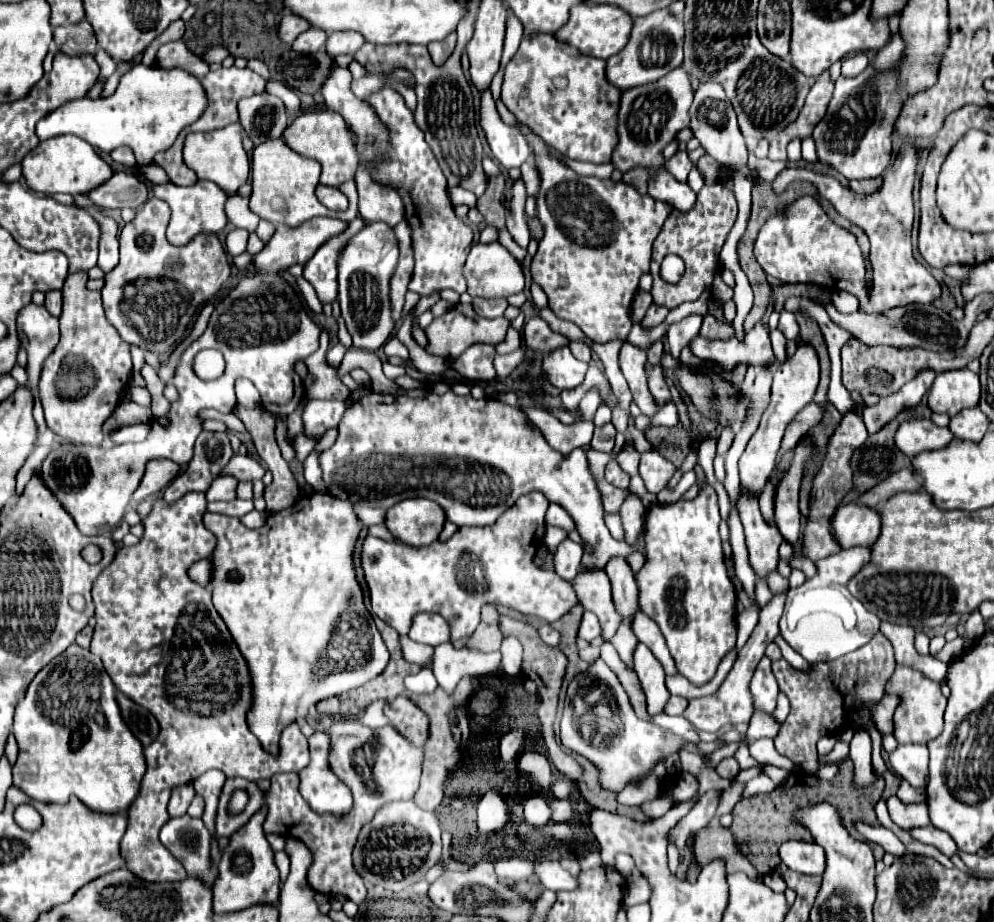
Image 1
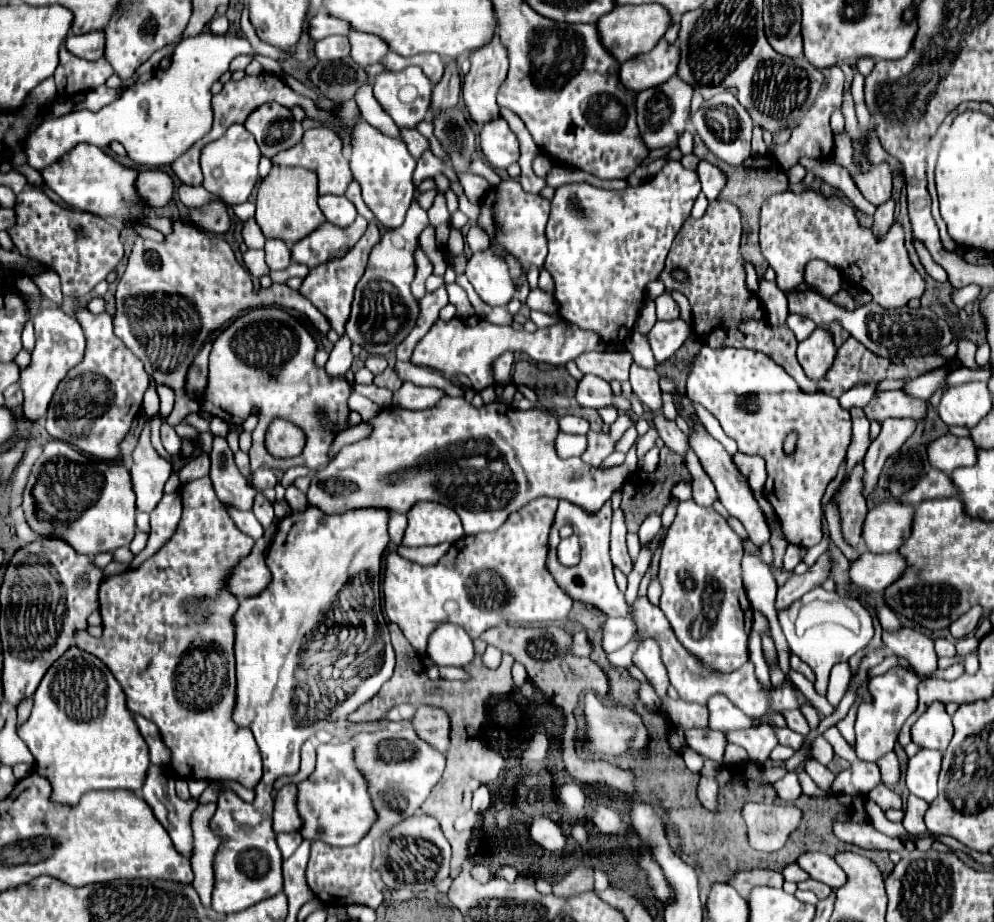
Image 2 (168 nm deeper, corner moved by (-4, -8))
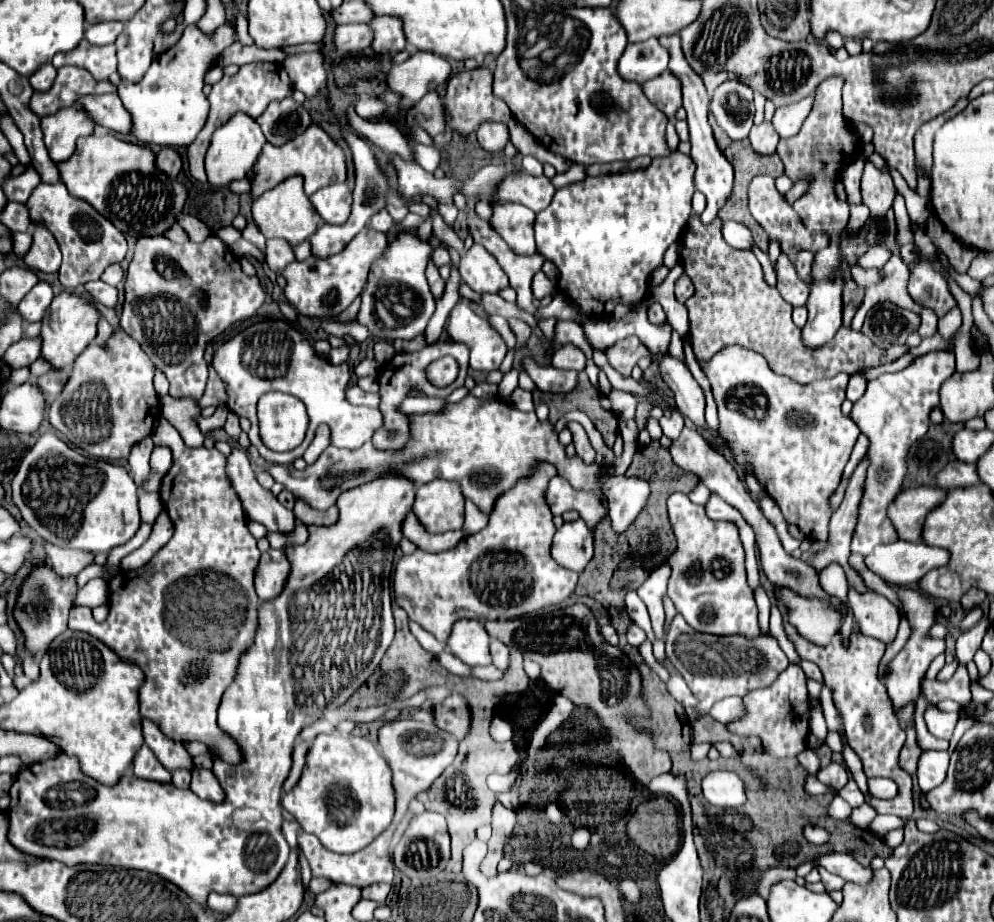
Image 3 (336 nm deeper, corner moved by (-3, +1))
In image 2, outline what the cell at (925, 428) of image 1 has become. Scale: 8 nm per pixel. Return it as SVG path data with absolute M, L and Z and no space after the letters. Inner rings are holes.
M946 434L934 440L930 446L930 464L944 474L952 474L956 468L974 466L978 462L978 448L972 438L958 438L954 434Z

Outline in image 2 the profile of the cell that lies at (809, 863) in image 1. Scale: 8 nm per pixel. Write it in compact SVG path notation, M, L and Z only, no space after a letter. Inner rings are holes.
M806 852L798 858L798 864L802 870L806 870L810 874L810 878L828 884L830 888L840 888L846 884L846 874L834 862L834 858L828 854Z

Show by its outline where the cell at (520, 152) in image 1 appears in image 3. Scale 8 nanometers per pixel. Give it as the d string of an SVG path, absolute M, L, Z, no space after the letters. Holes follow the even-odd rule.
M485 121L477 129L477 141L487 153L501 153L509 143L509 129L505 123Z

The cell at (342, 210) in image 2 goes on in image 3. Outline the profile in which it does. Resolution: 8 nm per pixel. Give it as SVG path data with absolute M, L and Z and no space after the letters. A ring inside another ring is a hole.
M347 183L327 185L311 195L311 203L327 223L341 225L349 219L353 207L353 189Z

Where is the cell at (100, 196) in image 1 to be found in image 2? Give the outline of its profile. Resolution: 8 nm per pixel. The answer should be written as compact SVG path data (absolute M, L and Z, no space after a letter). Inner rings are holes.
M144 170L138 174L138 192L150 210L158 210L174 196L174 180L164 170Z

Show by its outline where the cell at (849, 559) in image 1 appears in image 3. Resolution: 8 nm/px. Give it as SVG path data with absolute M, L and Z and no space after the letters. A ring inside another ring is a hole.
M909 541L879 545L869 557L865 557L865 565L881 579L893 581L893 585L909 587L917 583L929 569L947 565L947 561L949 553L945 549Z

